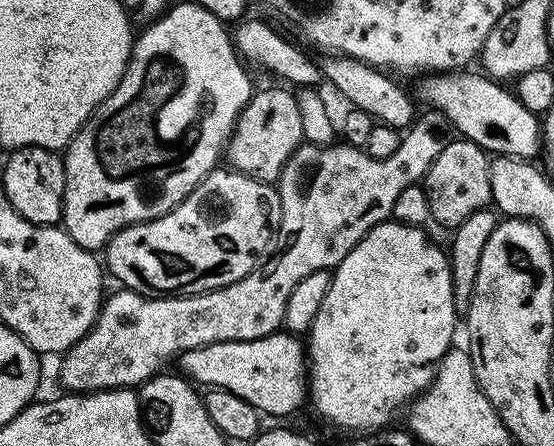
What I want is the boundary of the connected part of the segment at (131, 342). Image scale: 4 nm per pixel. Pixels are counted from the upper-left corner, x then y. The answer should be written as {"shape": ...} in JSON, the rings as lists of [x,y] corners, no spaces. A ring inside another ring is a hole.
{"shape":[[[427,113],[421,114],[410,127],[407,128],[406,134],[401,138],[400,144],[396,152],[391,153],[385,159],[375,159],[368,155],[366,150],[359,147],[349,147],[347,145],[329,145],[327,147],[319,147],[307,141],[300,144],[300,148],[290,157],[290,161],[286,161],[286,165],[282,169],[278,180],[278,190],[280,192],[280,204],[282,205],[282,213],[280,214],[280,225],[278,228],[278,247],[280,243],[280,252],[276,256],[265,258],[259,267],[255,267],[249,275],[242,277],[242,281],[234,281],[234,285],[226,285],[221,291],[207,291],[201,295],[184,295],[181,299],[151,299],[148,295],[140,295],[136,291],[127,289],[116,289],[116,291],[107,296],[103,300],[100,308],[100,315],[96,318],[96,324],[88,330],[87,335],[82,336],[73,347],[69,347],[63,352],[60,363],[60,383],[65,392],[68,393],[87,393],[90,391],[115,391],[117,389],[136,389],[140,384],[152,378],[161,370],[163,363],[175,360],[184,351],[190,349],[198,349],[202,345],[210,345],[218,341],[250,341],[258,337],[266,337],[267,335],[277,334],[283,328],[284,314],[286,313],[286,301],[290,301],[290,293],[294,293],[298,281],[302,281],[305,277],[310,277],[310,273],[318,273],[319,271],[332,271],[346,257],[346,253],[350,253],[350,249],[354,249],[354,245],[358,245],[358,241],[362,241],[362,237],[366,237],[366,233],[370,233],[370,229],[374,229],[380,223],[389,222],[392,210],[394,209],[394,201],[398,197],[398,193],[402,193],[402,189],[406,189],[411,183],[420,183],[424,174],[430,169],[430,165],[434,161],[434,157],[438,157],[438,153],[442,153],[442,149],[450,142],[449,128],[447,126],[440,127],[442,119],[439,114]]]}

